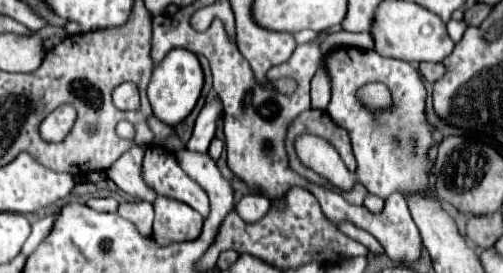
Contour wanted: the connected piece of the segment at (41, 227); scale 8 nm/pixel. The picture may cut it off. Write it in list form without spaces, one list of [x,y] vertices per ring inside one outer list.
[[[45,217],[45,219],[41,219],[41,221],[35,221],[35,223],[33,223],[33,231],[31,231],[29,239],[25,241],[25,245],[27,245],[27,255],[31,255],[31,253],[33,253],[33,249],[41,243],[41,239],[43,239],[43,237],[47,237],[47,235],[51,233],[53,219],[55,219],[55,217]]]

